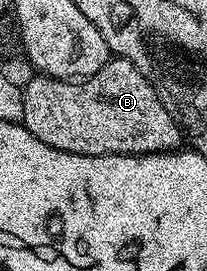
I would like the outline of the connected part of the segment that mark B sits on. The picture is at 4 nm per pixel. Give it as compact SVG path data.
M123 57L108 61L97 75L82 80L62 81L56 77L32 76L28 85L22 86L23 120L21 124L41 143L57 151L73 155L105 155L106 153L166 153L180 148L181 130L174 115L165 107L154 85Z

